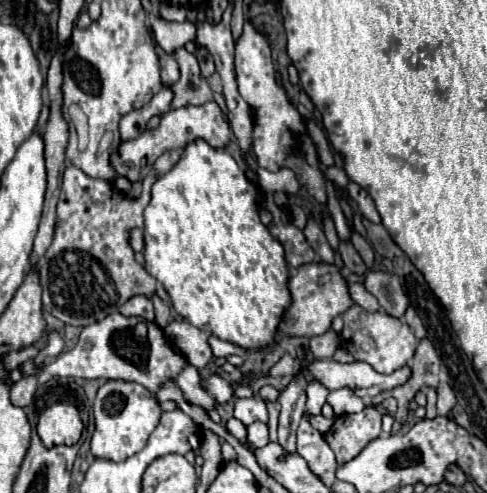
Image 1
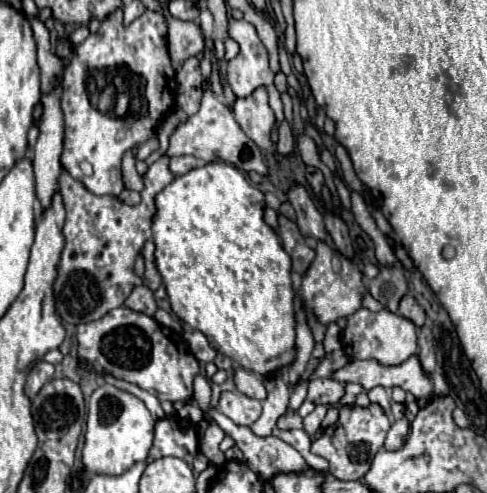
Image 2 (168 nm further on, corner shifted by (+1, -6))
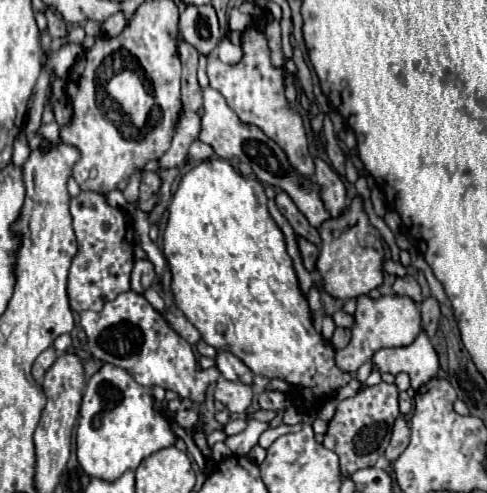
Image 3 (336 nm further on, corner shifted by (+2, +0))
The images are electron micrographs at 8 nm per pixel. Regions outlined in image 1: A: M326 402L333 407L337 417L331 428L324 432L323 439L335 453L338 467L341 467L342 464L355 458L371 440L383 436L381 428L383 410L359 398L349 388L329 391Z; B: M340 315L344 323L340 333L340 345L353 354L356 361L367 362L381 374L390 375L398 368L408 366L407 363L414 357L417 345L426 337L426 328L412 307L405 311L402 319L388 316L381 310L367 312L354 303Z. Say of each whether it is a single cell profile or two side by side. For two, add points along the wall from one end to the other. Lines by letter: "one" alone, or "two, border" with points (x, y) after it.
A: two, border (367, 402), (358, 412), (337, 415)
B: two, border (402, 318), (411, 330), (419, 341)

